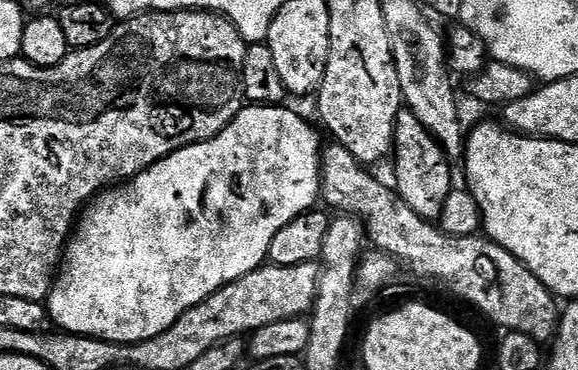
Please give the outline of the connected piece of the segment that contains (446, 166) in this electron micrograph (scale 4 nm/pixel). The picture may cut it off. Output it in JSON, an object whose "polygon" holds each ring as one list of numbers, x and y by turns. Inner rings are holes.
{"polygon":[[402,108,397,116,395,131,393,132,392,156,397,157,393,165,393,173,397,176,395,188,397,193,415,211,415,215,426,219,440,218,443,203,447,203,447,195,455,187,451,158,438,141,433,138,433,132,417,118,412,109]]}

